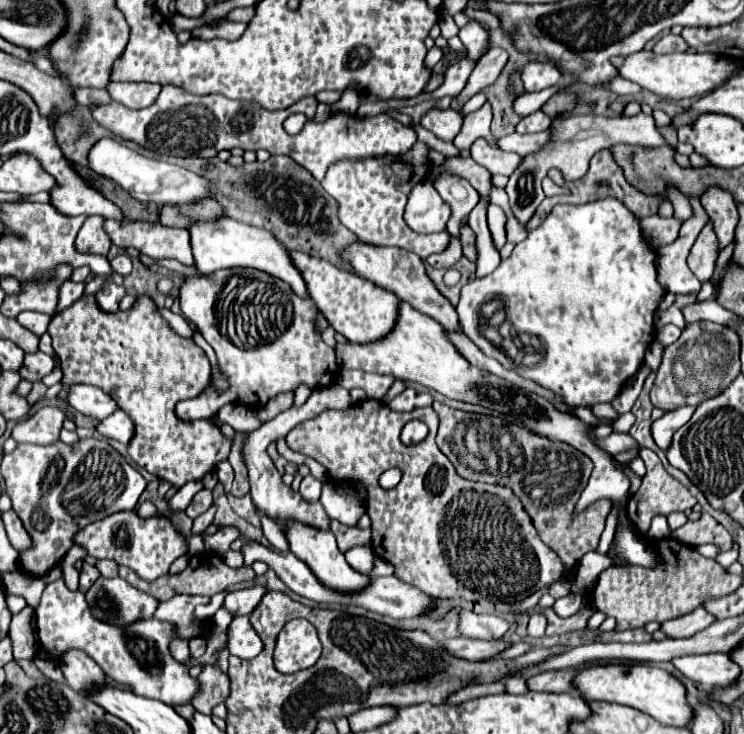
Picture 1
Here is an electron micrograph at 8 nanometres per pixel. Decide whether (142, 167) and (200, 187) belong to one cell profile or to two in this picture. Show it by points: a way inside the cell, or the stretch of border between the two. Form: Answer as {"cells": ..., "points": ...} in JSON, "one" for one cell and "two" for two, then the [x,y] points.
{"cells":"one","points":[[172,168]]}

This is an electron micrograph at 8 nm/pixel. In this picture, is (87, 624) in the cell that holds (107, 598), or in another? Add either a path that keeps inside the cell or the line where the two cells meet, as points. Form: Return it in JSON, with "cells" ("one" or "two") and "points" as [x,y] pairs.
{"cells":"two","points":[[85,593],[86,602],[88,602],[92,614],[98,620],[103,620],[106,621],[108,624],[115,624],[120,627]]}

